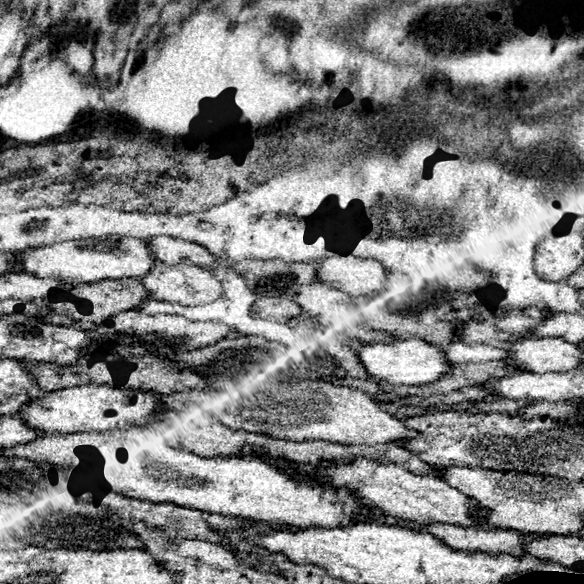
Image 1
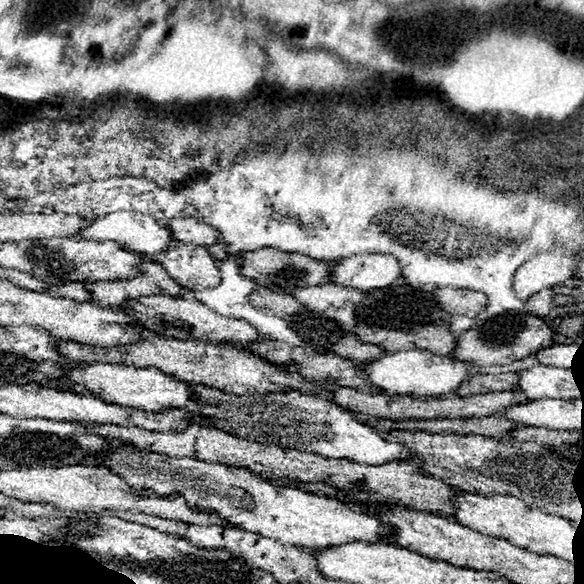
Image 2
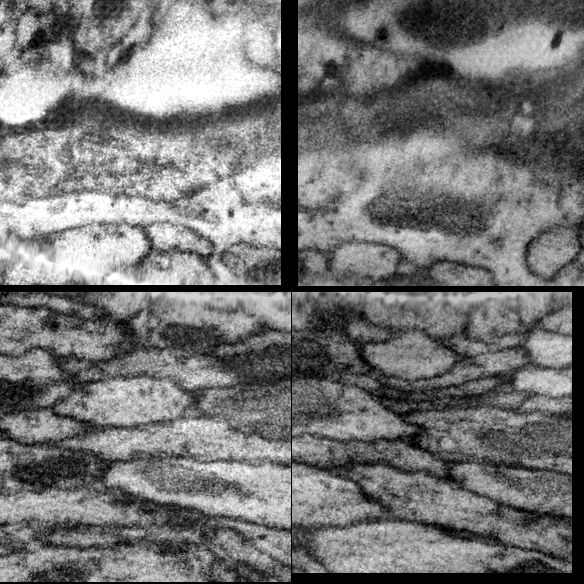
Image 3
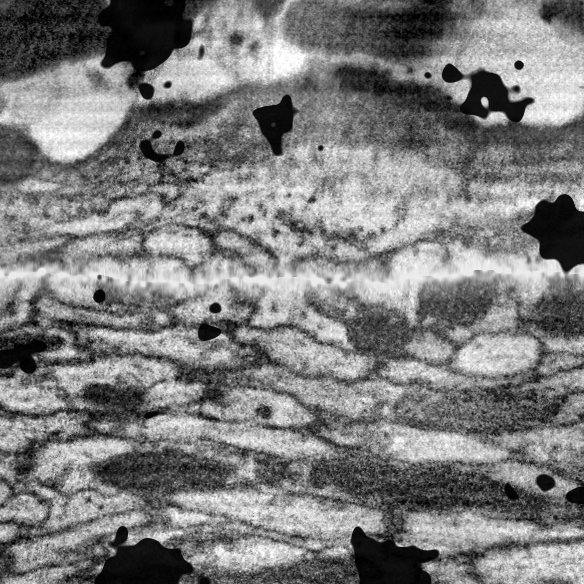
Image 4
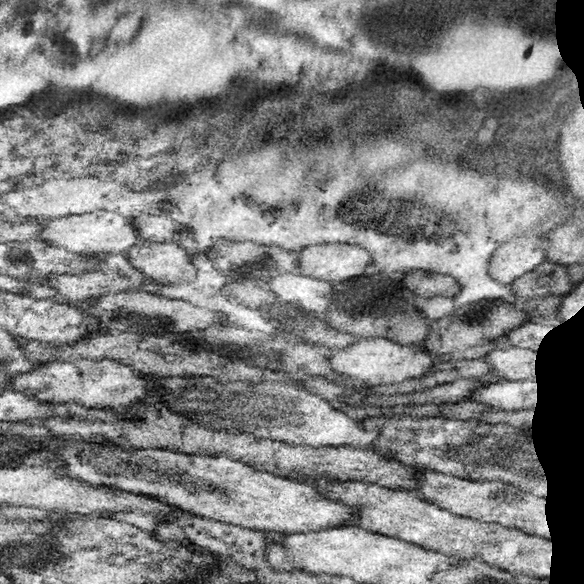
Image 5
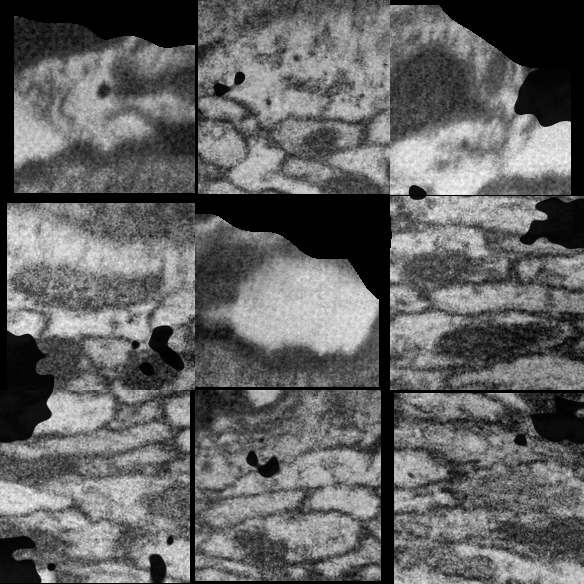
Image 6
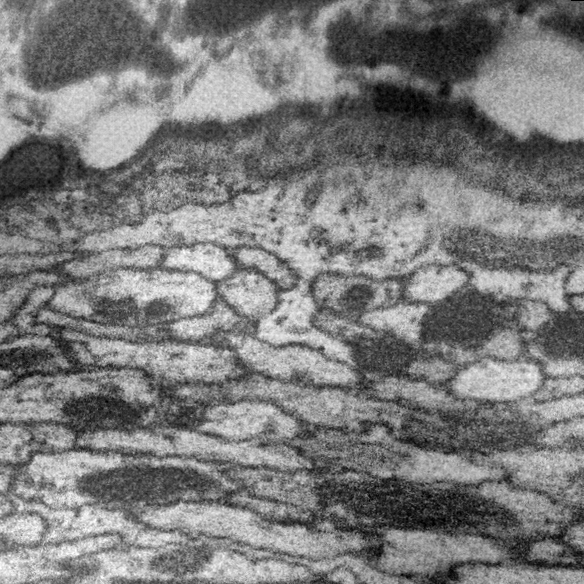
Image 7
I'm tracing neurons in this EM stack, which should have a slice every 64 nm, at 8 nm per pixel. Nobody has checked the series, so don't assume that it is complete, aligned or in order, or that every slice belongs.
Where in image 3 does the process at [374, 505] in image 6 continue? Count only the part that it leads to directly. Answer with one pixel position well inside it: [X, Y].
[97, 247]

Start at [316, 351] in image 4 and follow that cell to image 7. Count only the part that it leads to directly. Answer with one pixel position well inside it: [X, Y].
[293, 361]

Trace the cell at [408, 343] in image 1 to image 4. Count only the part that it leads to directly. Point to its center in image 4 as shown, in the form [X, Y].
[511, 354]

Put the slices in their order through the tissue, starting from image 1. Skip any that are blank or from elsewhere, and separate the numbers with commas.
1, 3, 5, 2, 6, 7, 4

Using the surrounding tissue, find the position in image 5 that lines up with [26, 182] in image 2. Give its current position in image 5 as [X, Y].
[3, 184]

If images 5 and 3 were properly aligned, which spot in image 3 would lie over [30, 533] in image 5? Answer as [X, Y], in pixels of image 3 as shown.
[99, 553]

